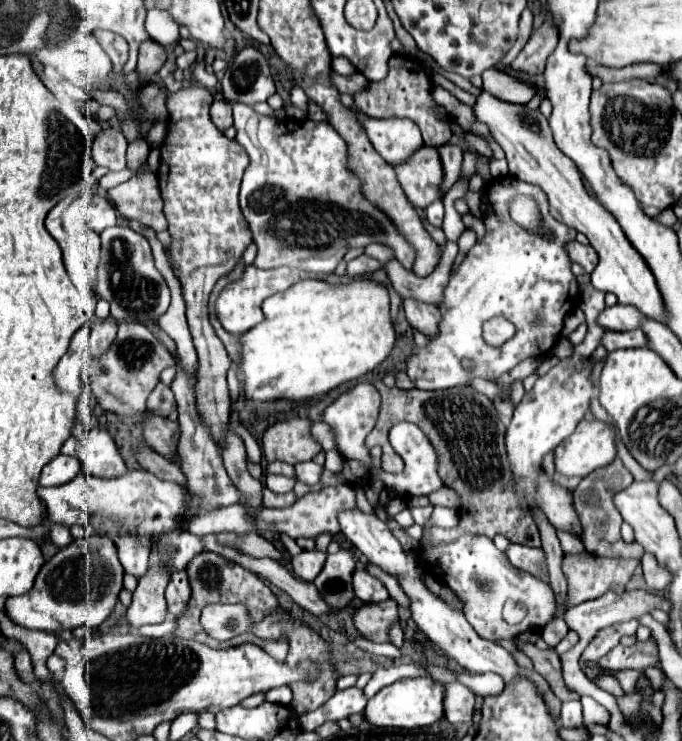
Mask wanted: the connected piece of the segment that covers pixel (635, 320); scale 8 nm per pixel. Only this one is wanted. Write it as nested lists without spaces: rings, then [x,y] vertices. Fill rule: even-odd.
[[[616,304],[612,308],[606,308],[600,316],[598,316],[598,324],[602,324],[608,330],[616,330],[616,332],[628,332],[628,330],[636,330],[640,328],[640,322],[644,322],[646,316],[640,314],[640,310],[636,310],[634,306],[624,306],[624,304]]]

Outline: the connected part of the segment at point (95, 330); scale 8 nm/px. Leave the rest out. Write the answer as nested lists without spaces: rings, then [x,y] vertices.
[[[112,316],[92,324],[92,338],[90,338],[90,354],[92,354],[92,358],[100,358],[100,354],[104,354],[104,350],[108,350],[108,346],[114,342],[116,324],[118,322]]]

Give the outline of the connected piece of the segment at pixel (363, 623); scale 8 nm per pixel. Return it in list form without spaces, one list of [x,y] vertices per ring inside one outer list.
[[[388,598],[378,604],[364,604],[354,610],[354,626],[370,642],[388,642],[388,628],[398,622],[398,604]]]

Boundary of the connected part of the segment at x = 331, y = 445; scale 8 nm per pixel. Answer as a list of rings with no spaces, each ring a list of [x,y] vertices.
[[[314,422],[312,426],[312,436],[320,440],[322,448],[326,450],[336,450],[336,438],[332,438],[332,428],[326,422]]]

